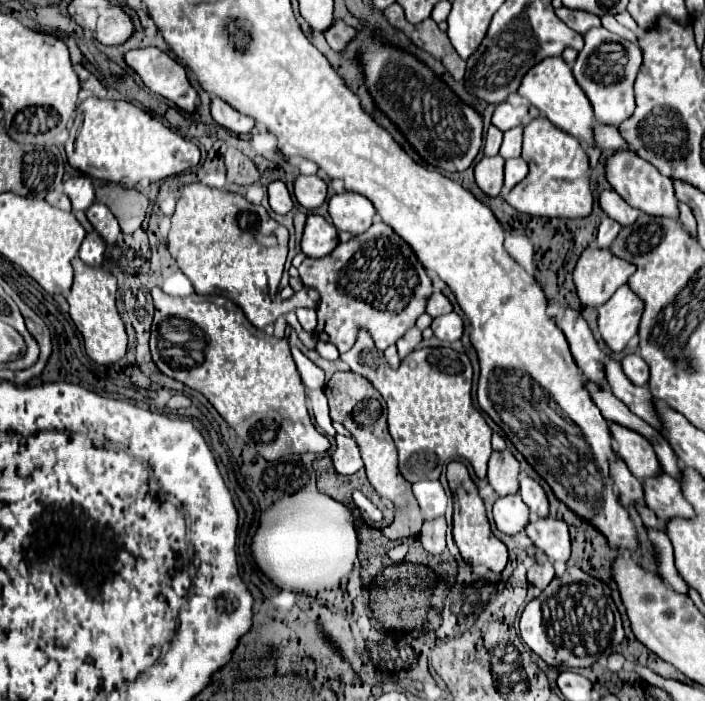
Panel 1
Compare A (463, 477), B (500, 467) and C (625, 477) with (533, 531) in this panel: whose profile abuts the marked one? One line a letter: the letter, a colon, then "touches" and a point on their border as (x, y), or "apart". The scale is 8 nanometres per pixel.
A: apart
B: apart
C: apart

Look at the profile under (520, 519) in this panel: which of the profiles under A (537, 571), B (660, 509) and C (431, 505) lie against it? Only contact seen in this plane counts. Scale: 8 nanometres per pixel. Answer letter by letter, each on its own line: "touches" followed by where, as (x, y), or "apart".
A: apart
B: apart
C: apart

